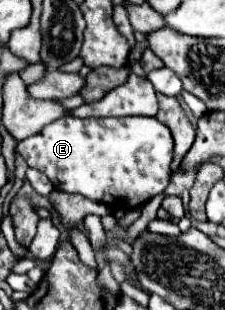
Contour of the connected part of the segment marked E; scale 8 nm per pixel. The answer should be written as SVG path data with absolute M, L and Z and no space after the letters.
M66 115L48 123L38 135L18 143L18 153L30 167L48 175L56 191L80 193L88 199L104 203L112 209L142 207L148 199L162 193L170 183L172 163L172 135L156 117L72 117Z

